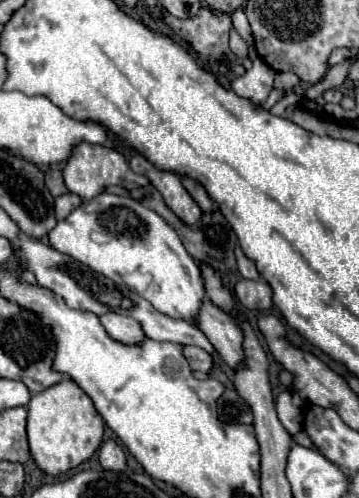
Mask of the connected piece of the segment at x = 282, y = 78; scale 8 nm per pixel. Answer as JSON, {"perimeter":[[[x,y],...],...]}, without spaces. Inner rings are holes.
{"perimeter":[[[277,73],[275,75],[275,89],[281,89],[285,95],[289,95],[295,85],[299,85],[299,77],[295,73]]]}

